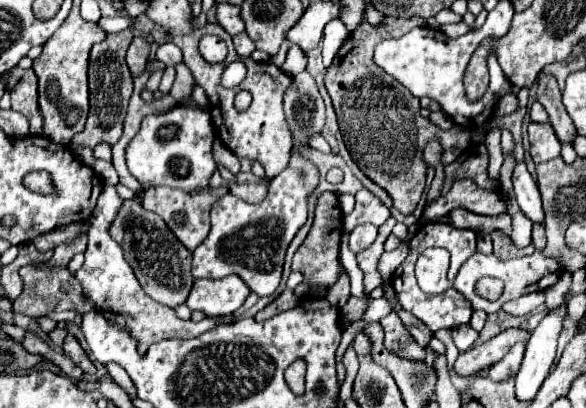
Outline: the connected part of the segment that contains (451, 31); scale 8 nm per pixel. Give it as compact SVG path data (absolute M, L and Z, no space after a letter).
M461 21L461 23L455 23L455 25L443 25L443 27L441 27L441 31L443 31L447 37L455 39L455 37L465 35L465 33L469 31L469 25L465 25L465 23Z

